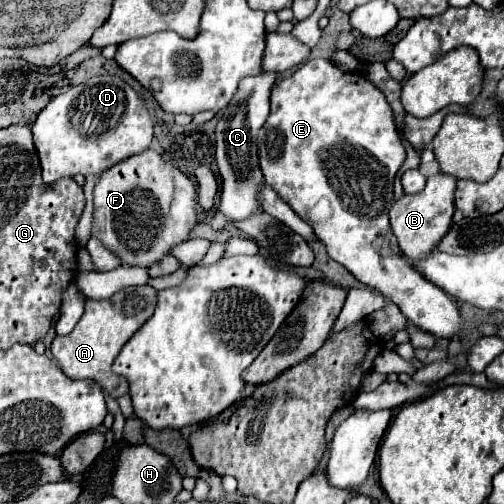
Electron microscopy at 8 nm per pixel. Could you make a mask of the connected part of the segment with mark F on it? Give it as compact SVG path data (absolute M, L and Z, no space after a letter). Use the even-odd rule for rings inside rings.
M144 150L138 156L130 156L114 164L110 170L102 172L94 186L92 238L98 238L110 252L114 252L122 260L122 266L150 268L152 264L168 256L174 246L186 242L198 222L196 182L182 170L164 162L162 156L154 150Z

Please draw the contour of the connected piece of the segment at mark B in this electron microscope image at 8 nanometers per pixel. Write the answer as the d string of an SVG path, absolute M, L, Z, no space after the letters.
M438 172L434 176L428 176L426 188L420 190L418 194L402 196L398 198L392 208L390 208L390 228L404 252L406 258L418 260L424 258L428 252L432 252L450 228L452 214L454 214L454 190L456 190L458 178Z

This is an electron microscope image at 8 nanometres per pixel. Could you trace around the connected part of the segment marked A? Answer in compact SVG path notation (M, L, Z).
M128 286L118 290L106 300L86 300L86 312L76 328L66 336L56 336L52 342L52 354L64 374L70 378L88 378L98 382L110 396L120 398L128 392L128 380L112 372L112 362L122 346L142 328L142 324L154 314L158 292L152 286Z

